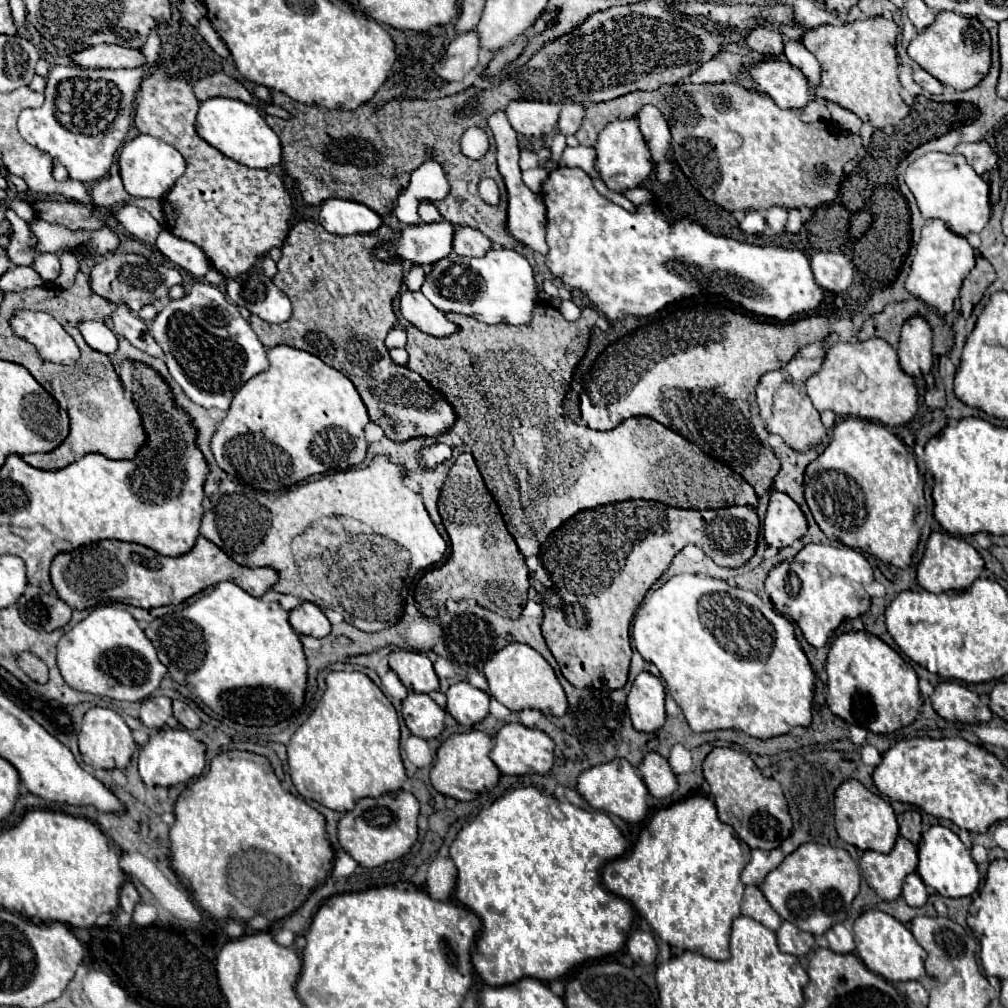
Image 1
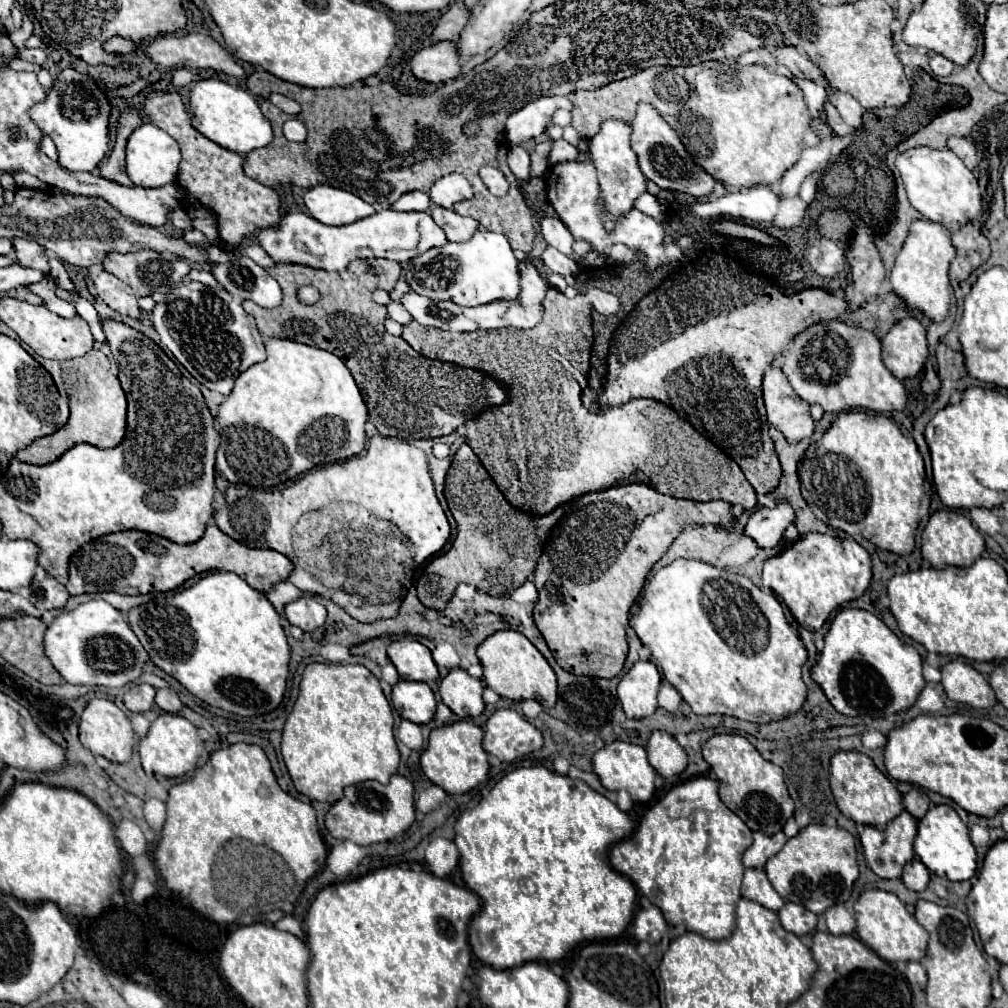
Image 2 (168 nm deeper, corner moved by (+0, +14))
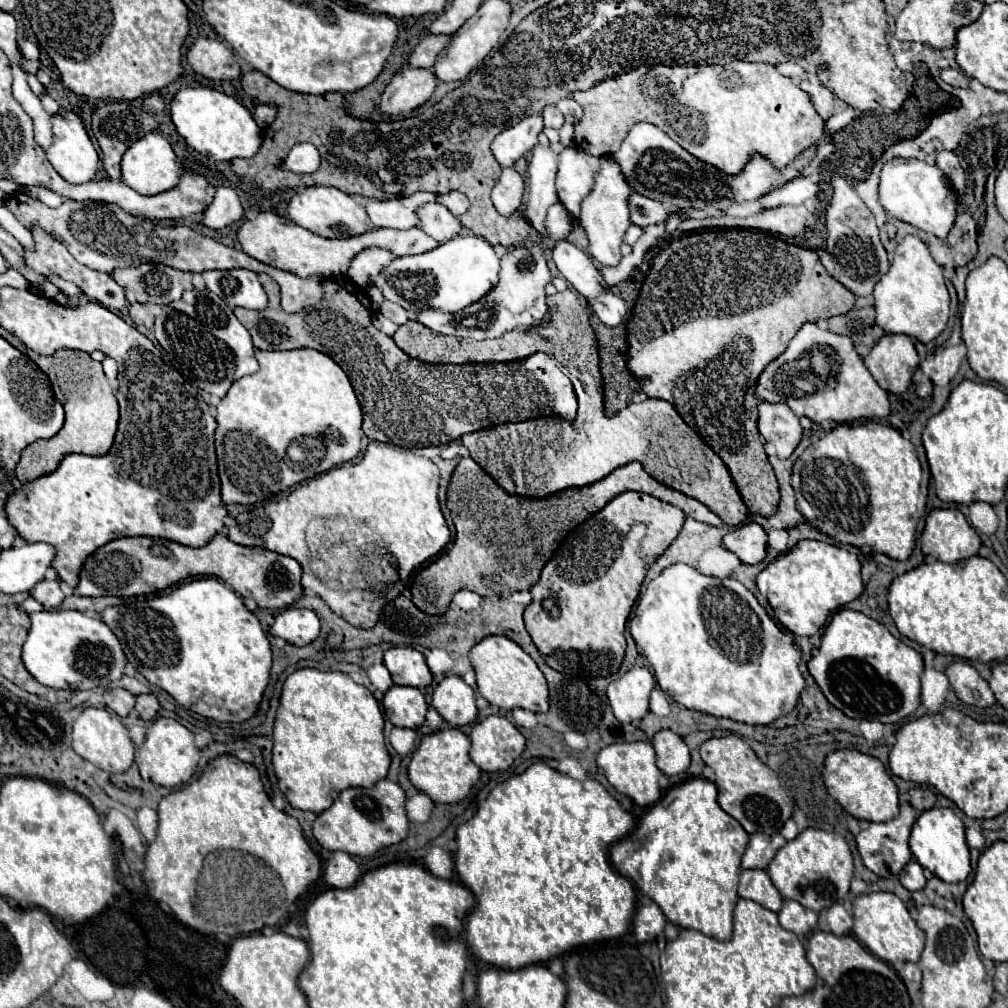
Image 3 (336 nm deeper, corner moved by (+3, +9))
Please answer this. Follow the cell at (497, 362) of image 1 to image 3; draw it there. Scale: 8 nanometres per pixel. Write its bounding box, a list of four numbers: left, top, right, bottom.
[393,289,749,525]

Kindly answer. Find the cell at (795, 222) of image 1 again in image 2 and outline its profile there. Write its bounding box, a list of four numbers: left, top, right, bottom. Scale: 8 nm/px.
[800,176,816,202]

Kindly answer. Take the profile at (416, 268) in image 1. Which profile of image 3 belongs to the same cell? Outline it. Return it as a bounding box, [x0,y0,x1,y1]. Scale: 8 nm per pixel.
[379,301,409,325]

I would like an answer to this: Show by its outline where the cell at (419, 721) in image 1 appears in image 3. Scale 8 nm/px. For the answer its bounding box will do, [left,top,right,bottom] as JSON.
[383,685,427,729]

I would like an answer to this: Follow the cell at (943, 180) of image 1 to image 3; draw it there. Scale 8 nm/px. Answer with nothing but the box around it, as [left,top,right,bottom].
[879,159,957,239]

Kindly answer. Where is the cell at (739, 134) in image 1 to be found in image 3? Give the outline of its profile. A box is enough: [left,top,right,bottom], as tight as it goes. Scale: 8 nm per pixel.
[573,61,823,175]

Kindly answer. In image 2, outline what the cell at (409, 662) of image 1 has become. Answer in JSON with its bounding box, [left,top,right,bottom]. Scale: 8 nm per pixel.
[388,640,438,682]

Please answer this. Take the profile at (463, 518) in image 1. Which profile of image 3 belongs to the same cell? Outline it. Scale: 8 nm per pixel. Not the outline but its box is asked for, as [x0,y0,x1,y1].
[411,457,723,615]

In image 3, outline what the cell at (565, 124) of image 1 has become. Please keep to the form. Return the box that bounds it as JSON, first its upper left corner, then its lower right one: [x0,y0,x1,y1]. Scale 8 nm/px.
[543,107,565,129]

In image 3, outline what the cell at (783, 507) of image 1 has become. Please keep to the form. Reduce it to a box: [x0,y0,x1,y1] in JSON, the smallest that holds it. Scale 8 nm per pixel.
[723,523,767,565]

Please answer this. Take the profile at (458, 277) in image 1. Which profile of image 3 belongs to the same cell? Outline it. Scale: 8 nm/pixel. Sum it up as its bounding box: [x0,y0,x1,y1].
[371,233,501,313]

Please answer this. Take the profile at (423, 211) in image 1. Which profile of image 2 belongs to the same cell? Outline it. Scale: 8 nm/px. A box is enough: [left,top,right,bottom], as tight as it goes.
[430,174,472,208]

